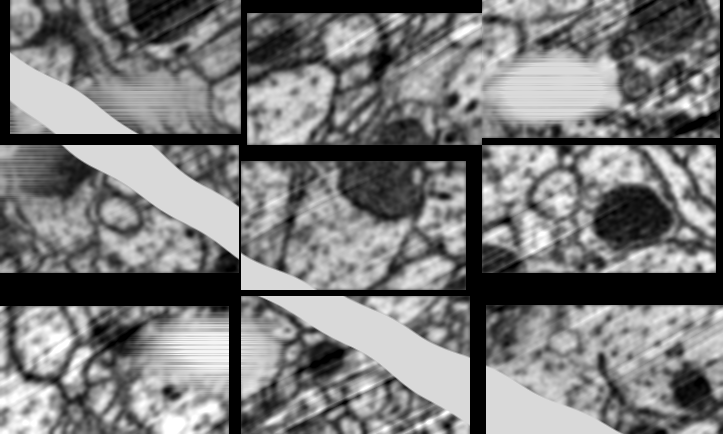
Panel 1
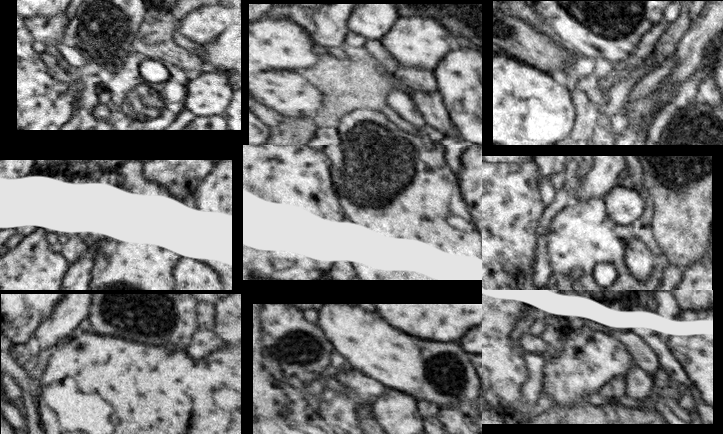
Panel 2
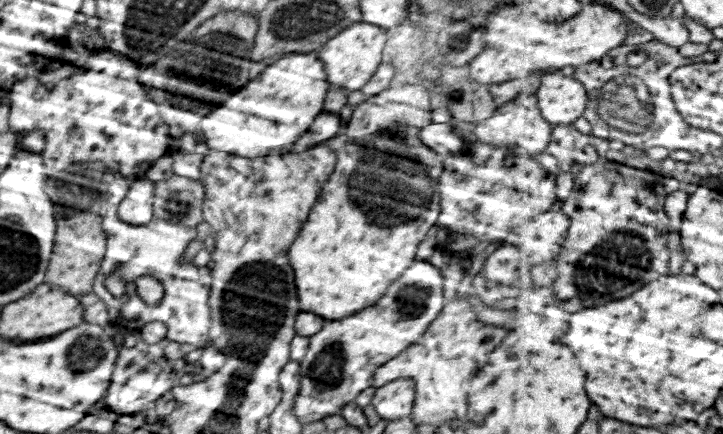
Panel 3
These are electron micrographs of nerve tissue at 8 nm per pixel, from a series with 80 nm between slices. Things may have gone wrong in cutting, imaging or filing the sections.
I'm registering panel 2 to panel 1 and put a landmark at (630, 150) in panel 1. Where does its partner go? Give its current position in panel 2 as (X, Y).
(117, 246)

